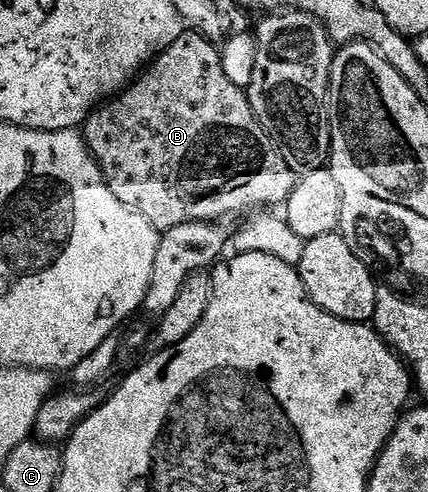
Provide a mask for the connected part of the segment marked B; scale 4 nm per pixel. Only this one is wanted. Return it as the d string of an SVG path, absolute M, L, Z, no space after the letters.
M195 33L180 35L178 41L174 41L174 45L170 45L170 49L166 49L152 60L119 95L97 107L82 124L84 141L88 144L88 150L91 151L92 156L95 157L96 164L100 166L110 193L114 193L114 197L118 197L118 201L122 201L122 205L126 205L130 210L146 217L146 221L150 221L150 225L154 225L161 233L187 223L220 221L216 219L222 218L223 215L240 215L243 211L254 210L255 207L276 209L278 206L277 208L279 208L281 205L287 204L298 178L286 165L279 149L265 135L262 125L256 119L256 114L252 112L245 88L234 85L234 81L230 81L230 77L226 77L226 69L222 69L220 52L221 48L217 44L211 43L205 35Z

